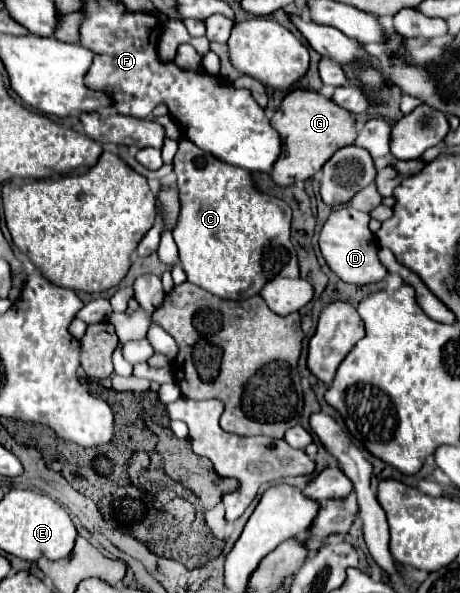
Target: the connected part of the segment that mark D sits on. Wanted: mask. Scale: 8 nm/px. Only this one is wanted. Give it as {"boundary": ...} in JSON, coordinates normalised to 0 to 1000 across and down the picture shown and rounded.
{"boundary":[[[750,347],[750,351],[728,354],[698,388],[698,401],[693,401],[698,428],[711,442],[711,449],[754,479],[798,482],[811,476],[828,476],[841,465],[837,449],[828,449],[824,435],[820,435],[824,408],[820,408],[815,395],[802,388],[802,371],[807,368],[798,358],[780,358],[763,347]]]}

